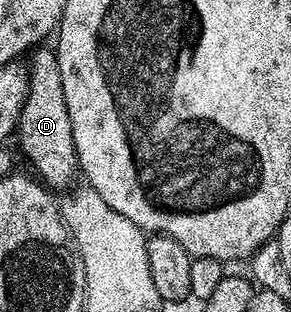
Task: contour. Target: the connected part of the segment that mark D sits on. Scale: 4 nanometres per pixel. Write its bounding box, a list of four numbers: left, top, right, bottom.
[18,48,78,191]

